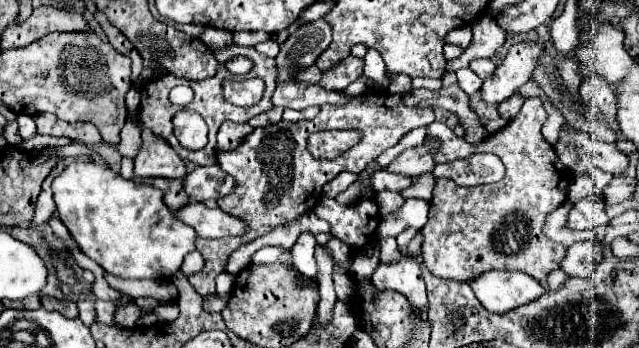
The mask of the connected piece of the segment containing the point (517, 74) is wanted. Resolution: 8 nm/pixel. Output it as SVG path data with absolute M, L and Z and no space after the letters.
M532 42L512 46L504 62L496 68L494 76L484 80L480 90L482 100L486 104L500 104L506 98L510 98L522 84L526 84L532 78L540 54L542 54L542 46Z

